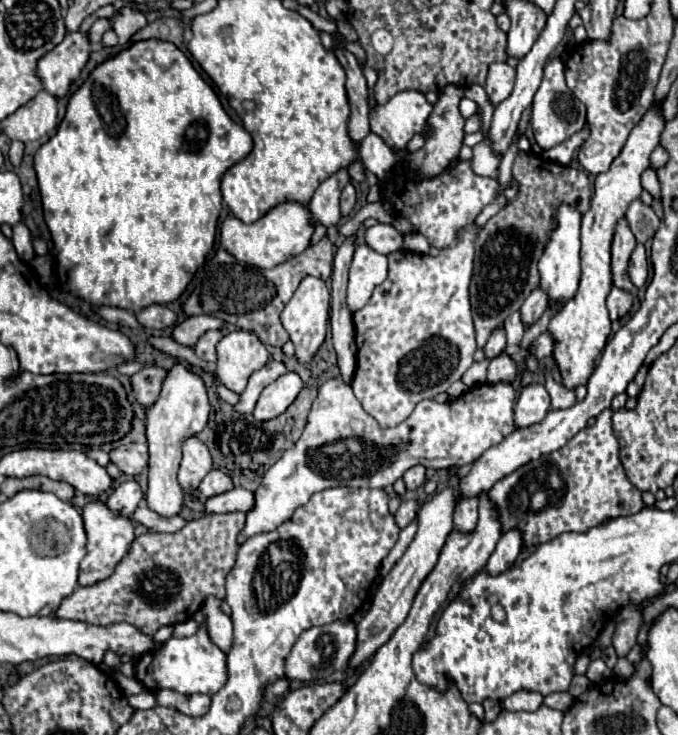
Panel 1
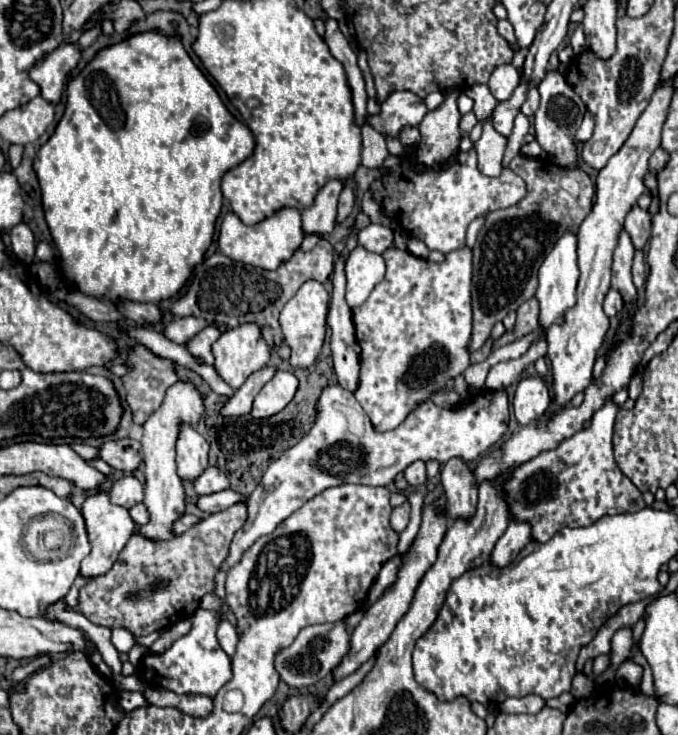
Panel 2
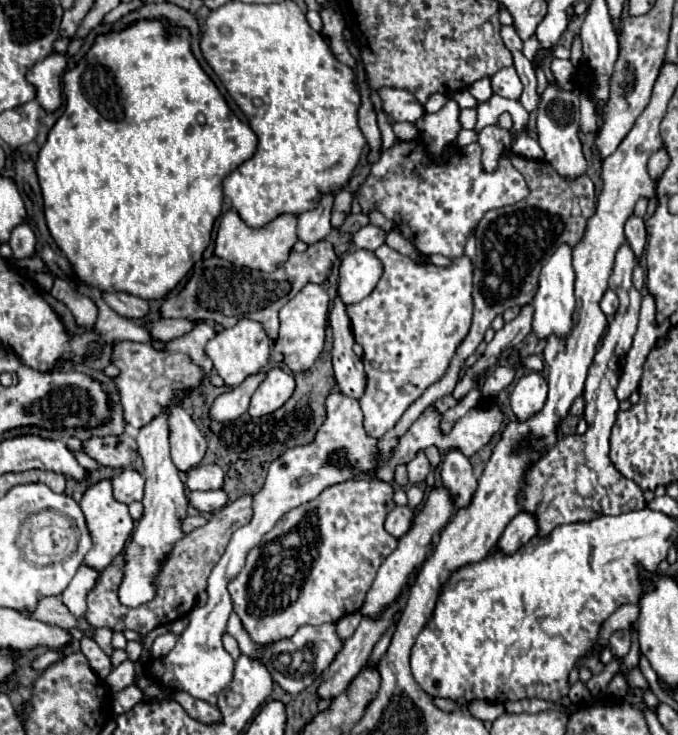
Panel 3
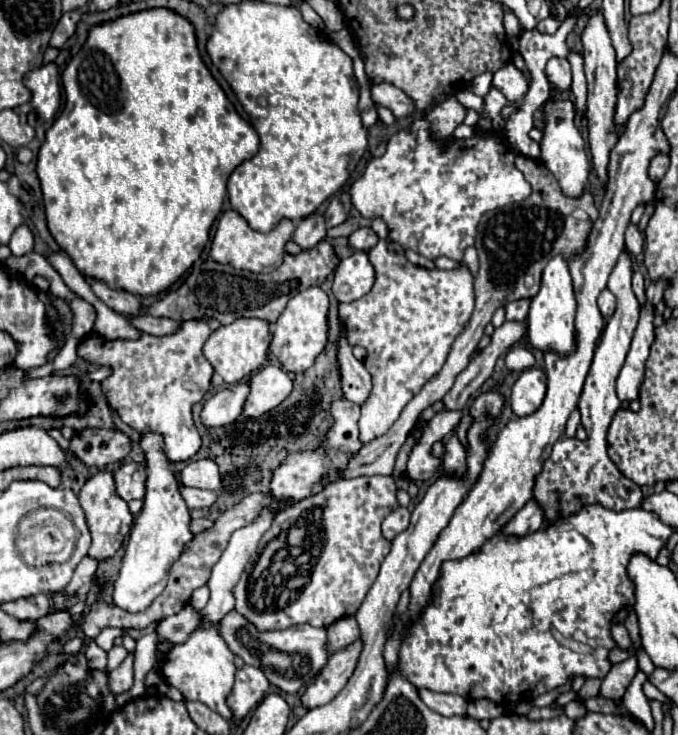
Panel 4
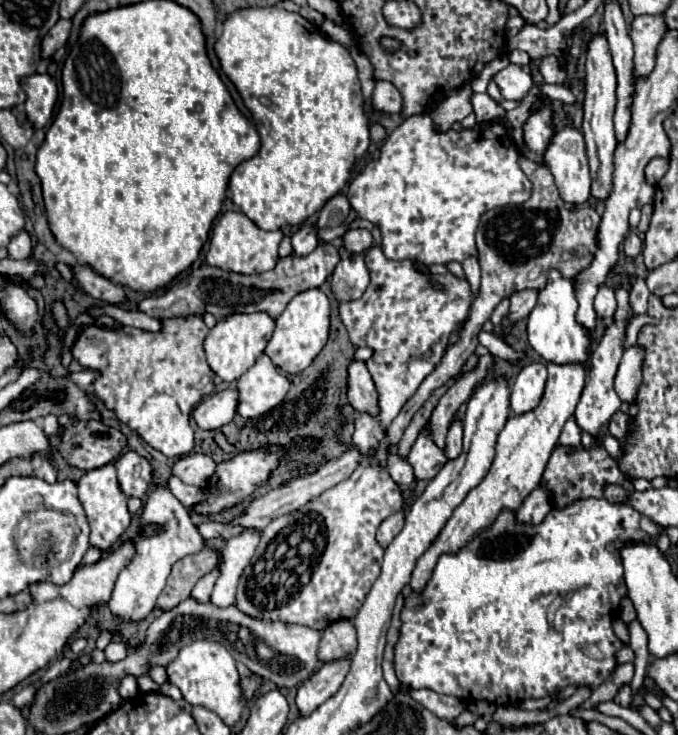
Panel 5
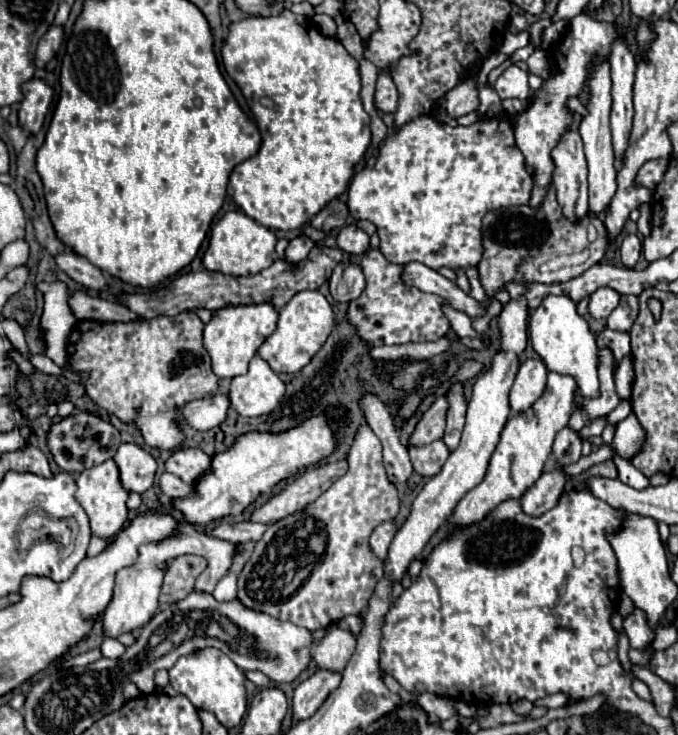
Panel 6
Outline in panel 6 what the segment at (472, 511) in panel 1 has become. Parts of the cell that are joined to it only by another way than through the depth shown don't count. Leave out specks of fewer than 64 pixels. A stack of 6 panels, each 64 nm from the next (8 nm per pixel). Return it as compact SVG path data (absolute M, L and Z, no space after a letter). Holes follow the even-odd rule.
M456 382L446 392L448 398L448 412L446 412L446 430L444 430L444 442L450 450L454 450L460 442L460 434L464 428L464 416L466 416L466 392L464 384Z

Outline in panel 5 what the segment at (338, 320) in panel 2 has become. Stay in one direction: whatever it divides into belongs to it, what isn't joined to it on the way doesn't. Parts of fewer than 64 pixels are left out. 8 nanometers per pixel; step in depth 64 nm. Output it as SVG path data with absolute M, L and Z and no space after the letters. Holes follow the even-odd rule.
M352 362L348 370L348 400L358 412L378 416L378 392L364 362Z

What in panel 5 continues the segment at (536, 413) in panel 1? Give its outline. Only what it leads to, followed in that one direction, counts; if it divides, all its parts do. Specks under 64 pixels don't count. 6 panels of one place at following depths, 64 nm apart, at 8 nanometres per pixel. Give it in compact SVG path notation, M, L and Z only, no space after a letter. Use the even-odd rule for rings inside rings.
M542 362L526 364L516 376L510 394L510 408L514 410L514 414L524 414L526 410L538 406L544 394L544 386L546 386L546 364Z

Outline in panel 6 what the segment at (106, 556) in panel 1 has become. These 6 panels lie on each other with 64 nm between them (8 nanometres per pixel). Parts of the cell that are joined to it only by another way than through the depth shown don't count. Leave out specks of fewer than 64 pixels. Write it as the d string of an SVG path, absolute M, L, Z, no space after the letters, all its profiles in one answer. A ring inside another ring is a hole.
M106 460L98 466L92 466L88 470L84 470L78 478L76 478L76 494L74 498L78 500L78 504L86 510L88 518L90 518L90 526L92 526L92 534L110 540L112 536L116 536L126 520L128 520L128 508L126 508L126 500L128 500L128 490L122 486L120 482L120 472L114 460Z

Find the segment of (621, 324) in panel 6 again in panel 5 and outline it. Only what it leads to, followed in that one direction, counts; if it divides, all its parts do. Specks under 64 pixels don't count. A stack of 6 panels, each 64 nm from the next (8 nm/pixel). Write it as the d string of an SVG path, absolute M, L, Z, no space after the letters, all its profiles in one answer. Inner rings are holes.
M636 278L634 290L630 290L630 308L632 308L632 314L634 314L634 316L646 314L648 296L650 296L650 290L646 288L644 278Z

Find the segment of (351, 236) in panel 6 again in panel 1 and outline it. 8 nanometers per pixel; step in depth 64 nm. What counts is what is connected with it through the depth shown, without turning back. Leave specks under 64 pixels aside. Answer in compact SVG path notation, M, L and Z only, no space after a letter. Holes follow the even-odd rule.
M376 224L364 234L366 244L378 254L392 254L402 250L402 234L392 224Z

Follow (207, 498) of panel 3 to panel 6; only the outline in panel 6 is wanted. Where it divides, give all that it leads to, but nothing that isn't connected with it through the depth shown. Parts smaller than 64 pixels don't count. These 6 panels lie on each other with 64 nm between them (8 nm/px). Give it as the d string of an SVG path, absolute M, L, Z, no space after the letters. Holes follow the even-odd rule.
M164 472L164 474L160 476L160 492L162 492L166 498L182 498L182 496L186 496L190 490L192 490L192 486L190 486L190 484L184 484L184 482L182 482L178 476L174 476L174 474Z

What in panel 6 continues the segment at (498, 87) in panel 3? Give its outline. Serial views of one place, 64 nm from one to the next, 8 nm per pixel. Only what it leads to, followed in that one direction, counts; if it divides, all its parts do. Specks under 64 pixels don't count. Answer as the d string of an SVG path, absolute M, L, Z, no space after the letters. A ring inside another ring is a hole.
M512 64L510 68L506 68L496 84L494 84L496 92L500 98L518 98L518 100L526 100L530 96L530 86L528 86L528 72L524 72L522 68L518 68L516 64Z

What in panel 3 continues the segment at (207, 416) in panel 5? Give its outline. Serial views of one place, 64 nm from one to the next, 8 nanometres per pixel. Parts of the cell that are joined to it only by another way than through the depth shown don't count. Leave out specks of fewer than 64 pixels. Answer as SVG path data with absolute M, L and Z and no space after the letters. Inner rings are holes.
M258 372L254 376L248 376L240 386L216 396L208 410L208 416L216 422L230 422L242 416L248 410L250 398L258 388L258 382L262 382L262 378L264 378L264 372Z

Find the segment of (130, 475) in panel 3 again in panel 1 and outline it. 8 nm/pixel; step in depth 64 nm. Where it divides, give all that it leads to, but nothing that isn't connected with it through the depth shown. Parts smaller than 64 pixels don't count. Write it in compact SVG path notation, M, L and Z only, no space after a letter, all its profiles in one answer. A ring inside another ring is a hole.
M126 480L126 482L118 484L112 490L112 494L108 496L106 504L110 506L110 510L118 510L118 512L130 516L138 508L142 498L144 498L144 494L142 494L138 482L136 480Z

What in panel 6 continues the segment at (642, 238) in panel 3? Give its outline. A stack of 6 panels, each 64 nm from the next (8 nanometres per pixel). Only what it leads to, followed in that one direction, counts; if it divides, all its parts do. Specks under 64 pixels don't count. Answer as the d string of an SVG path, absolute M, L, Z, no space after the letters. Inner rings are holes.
M628 234L628 236L624 238L624 242L622 242L620 252L622 252L622 264L624 264L626 268L634 268L634 264L636 264L638 258L640 258L640 252L642 252L642 242L638 240L636 234Z

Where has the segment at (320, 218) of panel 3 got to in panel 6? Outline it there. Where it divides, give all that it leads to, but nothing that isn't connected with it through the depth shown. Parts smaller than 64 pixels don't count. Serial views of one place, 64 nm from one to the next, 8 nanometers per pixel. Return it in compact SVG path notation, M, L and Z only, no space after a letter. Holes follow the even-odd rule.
M296 236L296 238L292 238L290 244L288 244L288 248L286 248L286 252L284 252L284 260L290 262L292 266L296 266L298 262L302 262L302 260L306 258L306 254L312 250L312 246L314 246L314 242L312 242L310 238L306 238L306 236Z

